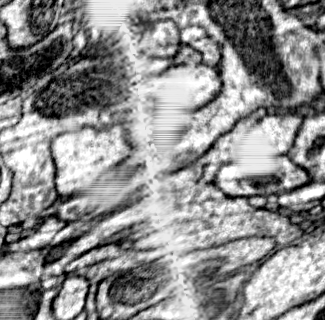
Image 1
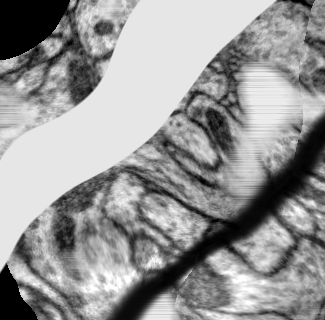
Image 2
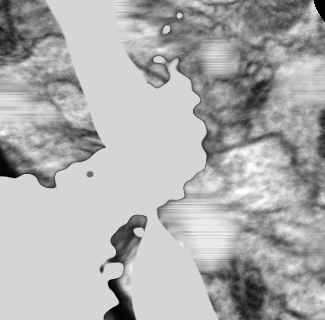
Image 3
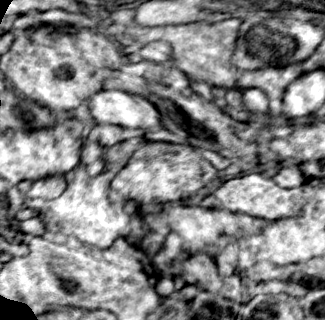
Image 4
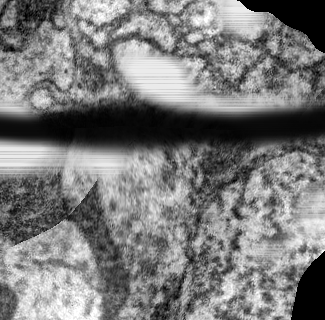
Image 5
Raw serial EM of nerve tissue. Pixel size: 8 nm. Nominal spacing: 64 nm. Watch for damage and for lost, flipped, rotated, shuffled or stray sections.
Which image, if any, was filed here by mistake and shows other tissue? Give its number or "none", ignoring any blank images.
5

